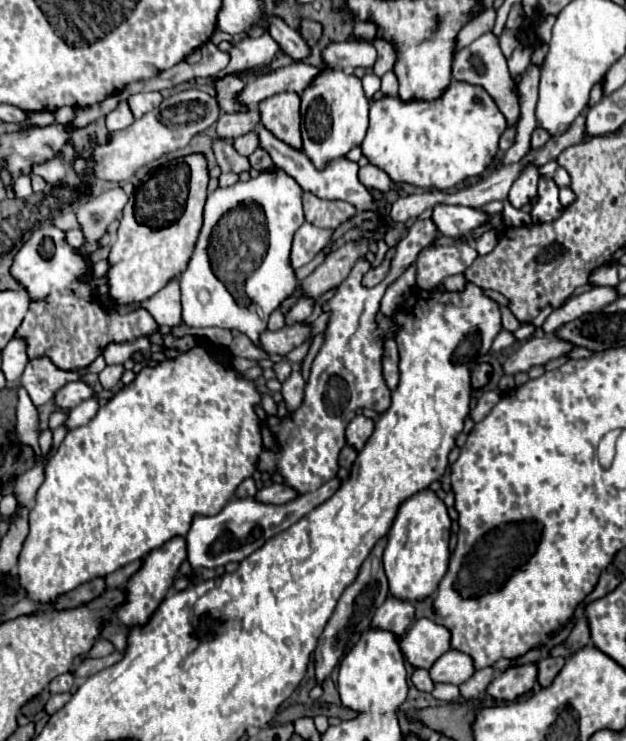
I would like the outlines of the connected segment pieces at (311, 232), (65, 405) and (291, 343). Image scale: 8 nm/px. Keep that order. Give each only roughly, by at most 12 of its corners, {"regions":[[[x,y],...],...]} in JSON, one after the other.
{"regions":[[[305,222],[293,238],[291,266],[309,264],[333,230]],[[67,382],[55,392],[55,408],[71,410],[91,398],[85,382]],[[311,324],[267,330],[261,346],[271,356],[287,356],[309,340]]]}

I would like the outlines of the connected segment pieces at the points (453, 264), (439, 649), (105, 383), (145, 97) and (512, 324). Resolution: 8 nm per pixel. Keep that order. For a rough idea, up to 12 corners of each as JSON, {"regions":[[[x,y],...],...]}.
{"regions":[[[471,244],[427,246],[417,258],[417,284],[437,288],[469,268]],[[429,618],[399,644],[411,666],[429,670],[451,650],[451,634]],[[107,366],[99,372],[105,390],[113,390],[121,380],[123,366]],[[159,92],[129,96],[129,108],[135,118],[161,104]],[[500,305],[502,313],[502,326],[514,332],[521,323],[512,312]]]}

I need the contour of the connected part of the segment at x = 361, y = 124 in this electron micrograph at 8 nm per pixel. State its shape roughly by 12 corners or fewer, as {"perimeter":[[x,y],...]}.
{"perimeter":[[323,68],[301,94],[303,152],[317,168],[369,126],[361,80]]}

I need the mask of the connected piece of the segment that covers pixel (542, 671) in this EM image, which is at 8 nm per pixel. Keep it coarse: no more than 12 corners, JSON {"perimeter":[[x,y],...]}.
{"perimeter":[[547,656],[537,664],[541,688],[549,686],[565,658]]}

